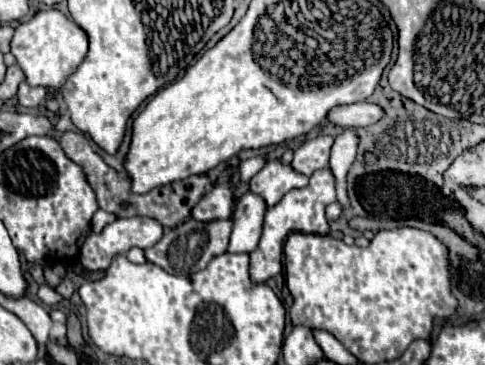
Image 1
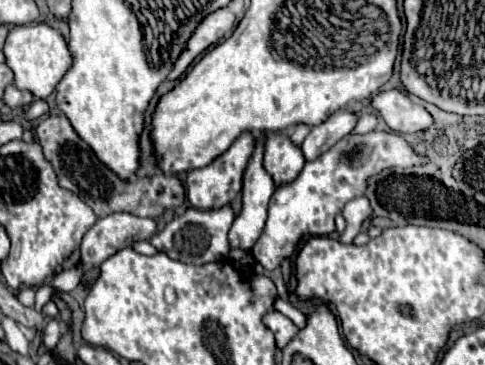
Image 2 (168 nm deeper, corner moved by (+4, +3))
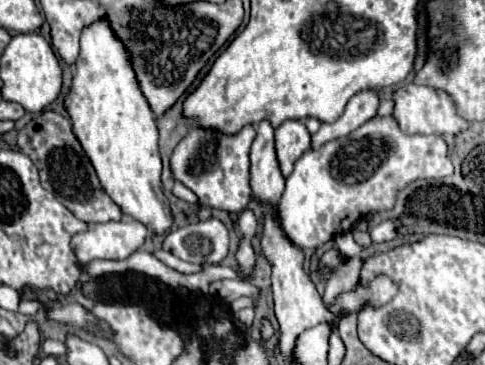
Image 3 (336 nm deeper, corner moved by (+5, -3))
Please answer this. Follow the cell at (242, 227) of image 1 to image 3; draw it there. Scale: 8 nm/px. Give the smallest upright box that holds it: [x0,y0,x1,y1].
[251,120,285,204]

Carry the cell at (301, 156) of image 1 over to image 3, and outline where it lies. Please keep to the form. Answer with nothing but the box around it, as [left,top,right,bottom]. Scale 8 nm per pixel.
[311,90,379,148]

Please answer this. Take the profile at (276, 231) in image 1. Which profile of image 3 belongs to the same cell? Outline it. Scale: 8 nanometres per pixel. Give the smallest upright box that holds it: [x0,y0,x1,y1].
[277,116,451,248]

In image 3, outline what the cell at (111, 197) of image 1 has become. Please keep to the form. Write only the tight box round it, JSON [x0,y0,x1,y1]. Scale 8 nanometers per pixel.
[17,110,123,224]

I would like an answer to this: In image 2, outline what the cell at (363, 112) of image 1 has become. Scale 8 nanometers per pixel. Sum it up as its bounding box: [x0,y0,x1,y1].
[370,90,432,134]

